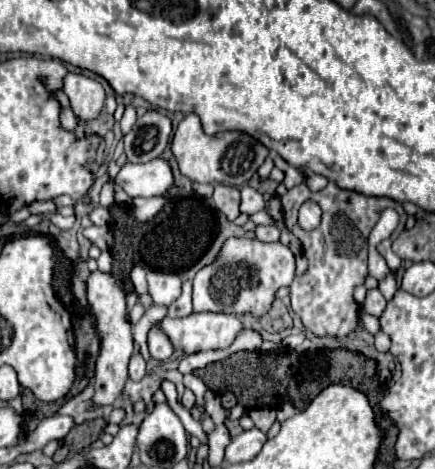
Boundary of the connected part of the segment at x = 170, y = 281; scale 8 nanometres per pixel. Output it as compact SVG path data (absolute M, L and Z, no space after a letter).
M148 272L148 290L154 304L170 306L180 296L182 280L176 274L158 274Z

